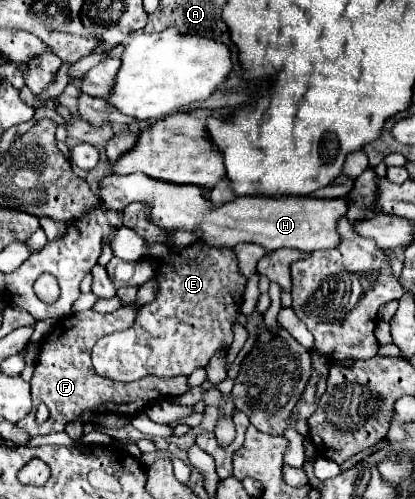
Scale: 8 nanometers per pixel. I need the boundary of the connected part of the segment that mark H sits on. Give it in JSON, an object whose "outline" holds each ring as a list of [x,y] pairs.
{"outline":[[[109,175],[101,181],[101,201],[117,211],[123,211],[127,203],[143,201],[151,203],[151,221],[159,223],[169,231],[193,231],[201,227],[205,241],[211,245],[233,247],[239,243],[257,243],[267,251],[281,247],[299,251],[333,249],[341,243],[337,233],[337,221],[347,213],[349,203],[345,197],[339,199],[315,199],[315,197],[239,197],[217,209],[211,209],[211,201],[203,199],[199,187],[175,187],[175,183],[155,183],[145,175]]]}

